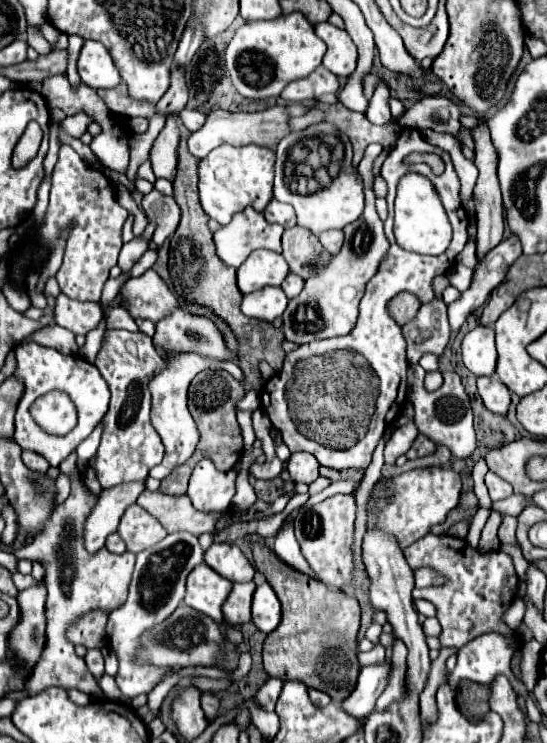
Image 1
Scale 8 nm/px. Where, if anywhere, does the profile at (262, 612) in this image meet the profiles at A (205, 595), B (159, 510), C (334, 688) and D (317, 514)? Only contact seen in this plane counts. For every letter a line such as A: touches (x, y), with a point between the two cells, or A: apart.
A: apart
B: apart
C: touches (279, 603)
D: apart

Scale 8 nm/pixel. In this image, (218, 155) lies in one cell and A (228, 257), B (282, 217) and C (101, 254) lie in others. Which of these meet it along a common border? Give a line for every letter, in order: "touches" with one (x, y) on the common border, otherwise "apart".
A: touches (241, 211)
B: touches (266, 205)
C: apart

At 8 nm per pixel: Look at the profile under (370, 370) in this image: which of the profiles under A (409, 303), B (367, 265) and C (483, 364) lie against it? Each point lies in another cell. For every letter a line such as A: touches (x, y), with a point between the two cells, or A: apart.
A: touches (393, 298)
B: touches (361, 296)
C: apart

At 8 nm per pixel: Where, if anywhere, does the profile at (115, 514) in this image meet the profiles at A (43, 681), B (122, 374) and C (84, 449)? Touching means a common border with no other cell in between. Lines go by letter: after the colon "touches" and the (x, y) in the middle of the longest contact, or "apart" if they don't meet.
A: touches (84, 527)
B: touches (124, 483)
C: apart

